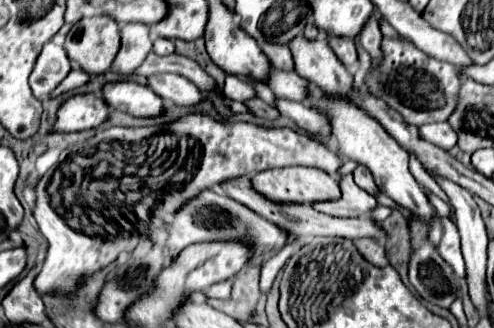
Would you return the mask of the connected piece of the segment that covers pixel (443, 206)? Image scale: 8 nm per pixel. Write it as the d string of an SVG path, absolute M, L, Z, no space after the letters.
M428 191L428 199L430 199L430 203L434 205L438 217L448 217L448 215L450 215L450 207L448 207L448 203L444 203L442 199L438 199L432 191Z

